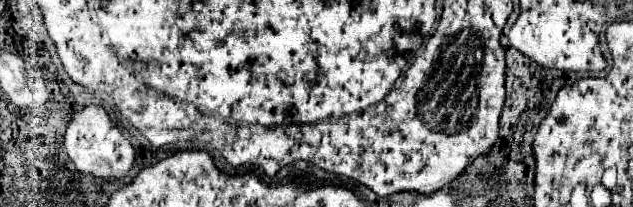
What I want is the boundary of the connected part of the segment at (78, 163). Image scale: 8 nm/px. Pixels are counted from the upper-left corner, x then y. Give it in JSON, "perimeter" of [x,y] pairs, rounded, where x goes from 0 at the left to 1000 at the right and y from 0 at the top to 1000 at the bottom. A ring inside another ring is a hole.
{"perimeter":[[[141,507],[115,546],[100,700],[125,836],[147,845],[163,874],[185,874],[185,865],[201,855],[213,778],[213,720],[207,681],[179,604],[169,536],[156,507]]]}

